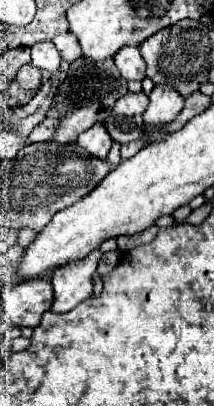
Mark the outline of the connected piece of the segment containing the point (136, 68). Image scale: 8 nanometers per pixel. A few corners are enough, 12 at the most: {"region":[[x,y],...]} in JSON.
{"region":[[125,46],[115,66],[125,80],[145,78],[139,48]]}

